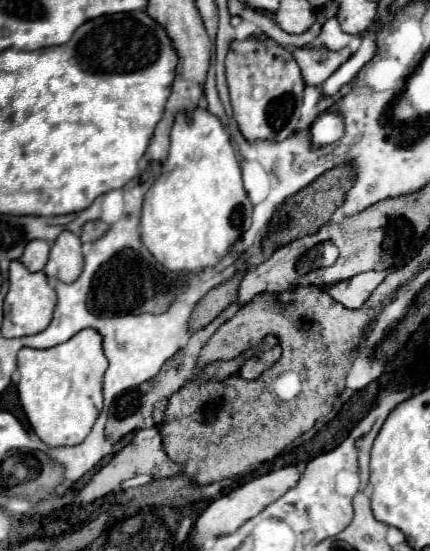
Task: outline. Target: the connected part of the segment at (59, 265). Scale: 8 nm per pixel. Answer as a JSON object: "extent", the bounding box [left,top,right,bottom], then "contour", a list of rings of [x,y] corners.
{"extent":[44,231,84,283],"contour":[[[62,231],[60,237],[54,241],[54,245],[50,249],[50,259],[48,259],[46,267],[44,267],[44,273],[50,279],[54,275],[58,281],[70,283],[70,281],[74,281],[82,273],[82,261],[84,261],[84,257],[82,257],[82,243],[80,243],[78,235],[74,235],[72,231]]]}

